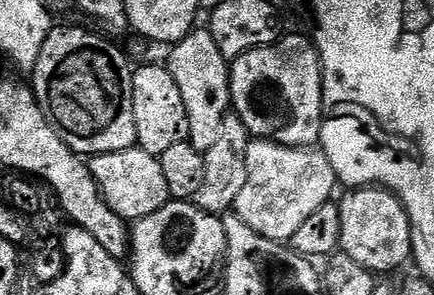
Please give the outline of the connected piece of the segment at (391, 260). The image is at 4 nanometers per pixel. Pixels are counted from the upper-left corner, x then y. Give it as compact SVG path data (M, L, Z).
M357 186L339 200L339 248L368 272L393 272L413 255L413 226L401 199L387 188Z

